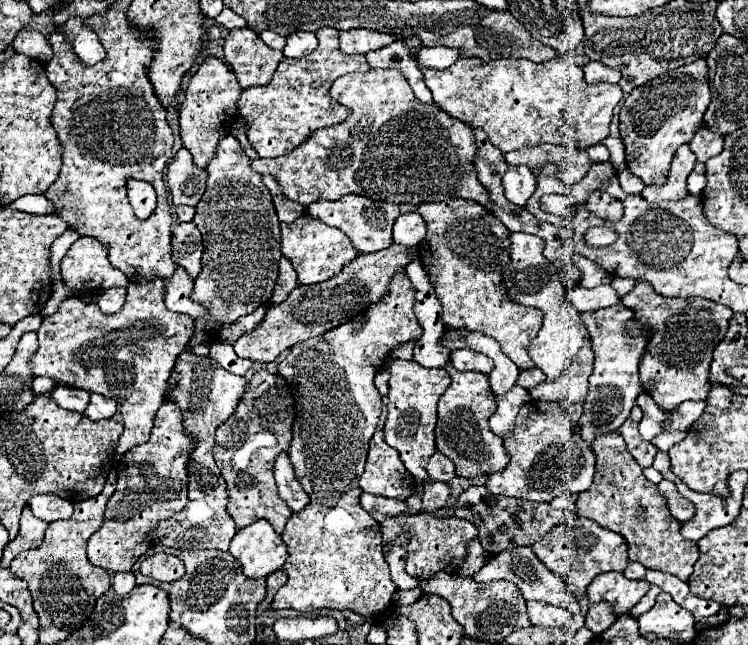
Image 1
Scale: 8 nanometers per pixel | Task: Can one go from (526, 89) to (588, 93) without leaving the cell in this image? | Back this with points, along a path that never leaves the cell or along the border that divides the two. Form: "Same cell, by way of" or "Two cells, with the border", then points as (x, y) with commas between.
Same cell, by way of (533, 95)

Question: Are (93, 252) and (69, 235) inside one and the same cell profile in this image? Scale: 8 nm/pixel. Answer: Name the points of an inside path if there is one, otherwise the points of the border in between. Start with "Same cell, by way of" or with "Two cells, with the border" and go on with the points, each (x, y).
Two cells, with the border (62, 280), (60, 262), (66, 255), (66, 252), (72, 247), (72, 244), (79, 240), (79, 237)

